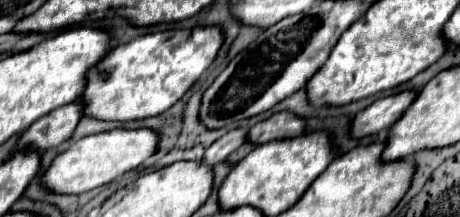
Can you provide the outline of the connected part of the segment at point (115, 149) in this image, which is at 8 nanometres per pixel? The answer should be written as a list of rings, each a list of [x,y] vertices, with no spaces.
[[[113,129],[97,135],[83,137],[79,141],[73,141],[65,151],[61,151],[51,167],[41,175],[41,185],[57,195],[79,195],[85,191],[91,191],[95,187],[101,187],[119,175],[135,169],[145,159],[149,159],[159,143],[159,135],[151,129]]]

